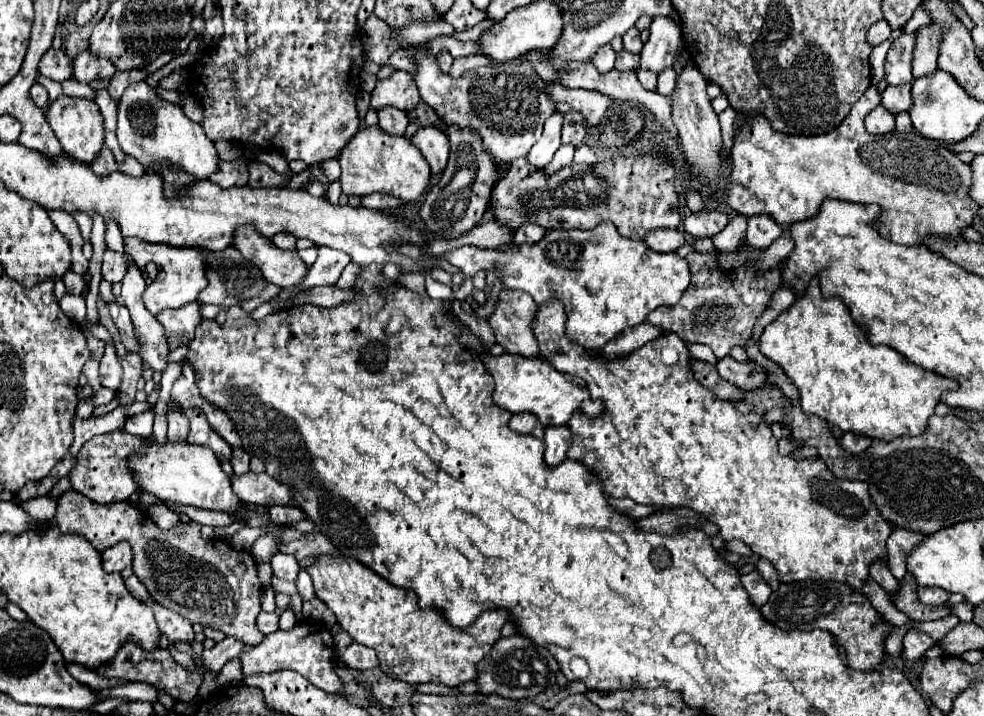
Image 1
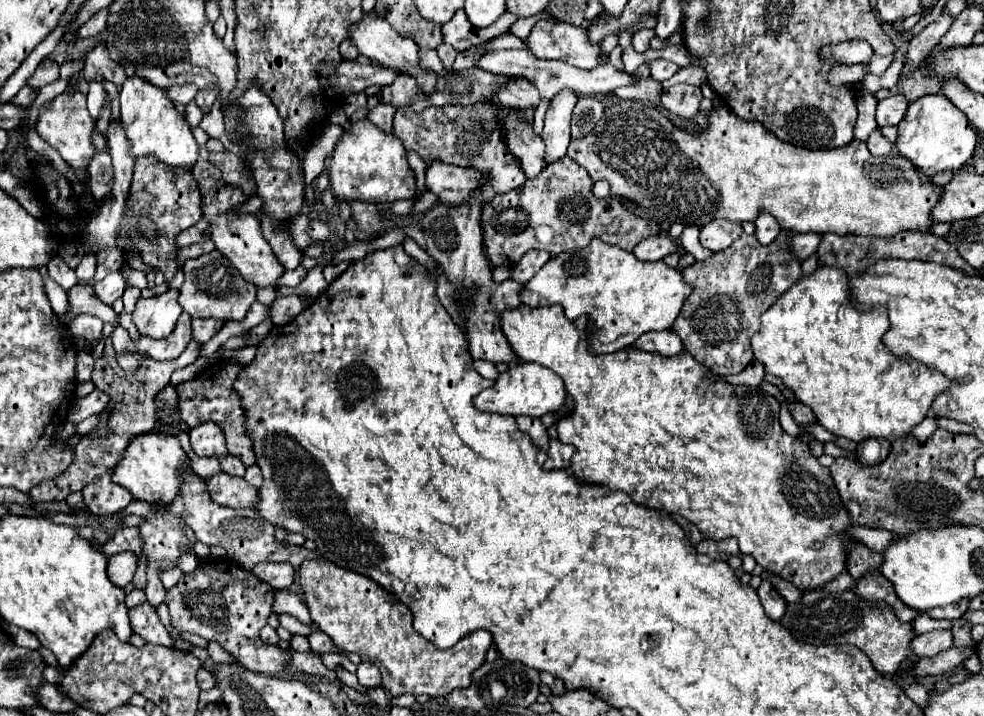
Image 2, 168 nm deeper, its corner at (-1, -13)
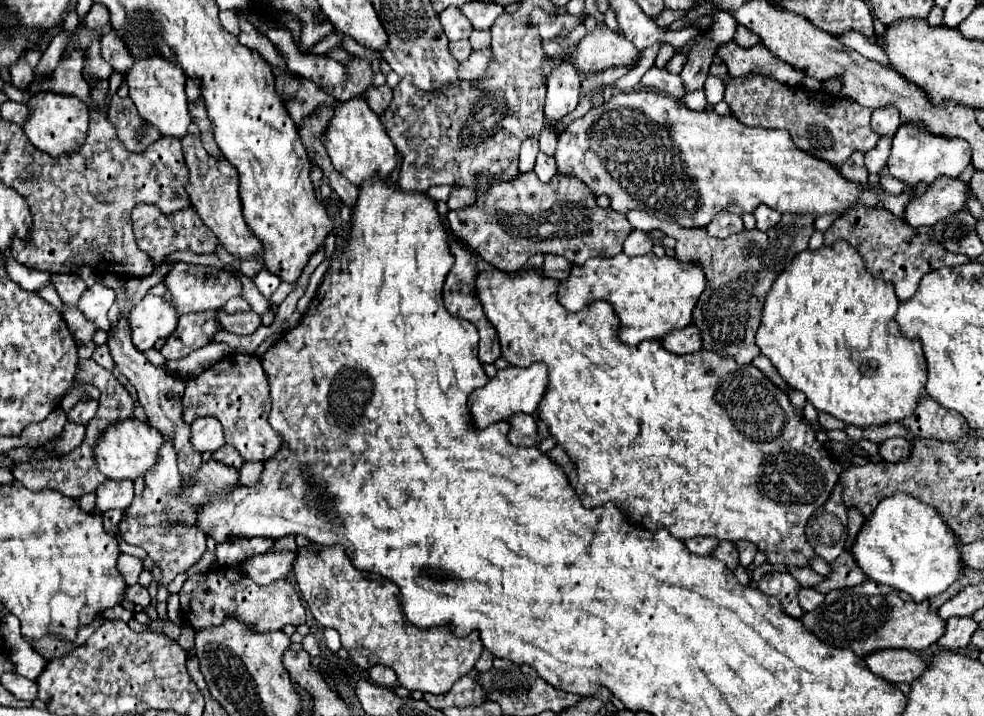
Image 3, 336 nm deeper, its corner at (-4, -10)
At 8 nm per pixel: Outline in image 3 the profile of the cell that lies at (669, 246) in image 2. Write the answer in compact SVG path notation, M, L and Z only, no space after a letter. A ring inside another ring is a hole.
M632 230L628 234L628 238L624 240L624 252L628 256L640 256L640 254L648 254L652 250L652 240L646 232L642 230Z

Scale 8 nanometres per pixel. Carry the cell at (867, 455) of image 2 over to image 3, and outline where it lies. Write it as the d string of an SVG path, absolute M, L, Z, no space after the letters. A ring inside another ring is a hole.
M890 438L880 444L880 454L886 462L906 462L912 454L912 444L906 438Z

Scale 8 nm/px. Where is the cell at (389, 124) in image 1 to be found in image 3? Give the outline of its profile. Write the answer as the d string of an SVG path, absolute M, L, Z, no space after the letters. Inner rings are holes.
M370 84L364 94L366 94L366 100L368 100L370 108L376 114L382 114L388 108L390 100L392 100L392 90L388 86L374 86L374 84Z

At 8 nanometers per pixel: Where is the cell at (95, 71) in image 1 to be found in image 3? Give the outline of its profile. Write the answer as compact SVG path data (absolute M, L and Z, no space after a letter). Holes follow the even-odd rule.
M110 30L102 36L102 58L106 58L106 62L112 64L116 72L126 72L130 64L134 64L132 54L128 52L126 44L120 40L116 30Z

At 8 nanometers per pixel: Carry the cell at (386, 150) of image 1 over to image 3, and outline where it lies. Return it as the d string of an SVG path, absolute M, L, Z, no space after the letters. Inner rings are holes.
M352 96L346 102L334 104L334 116L326 128L324 146L334 168L356 186L360 186L364 180L370 180L374 176L386 180L396 168L396 146L386 134L378 114L370 110L364 96Z

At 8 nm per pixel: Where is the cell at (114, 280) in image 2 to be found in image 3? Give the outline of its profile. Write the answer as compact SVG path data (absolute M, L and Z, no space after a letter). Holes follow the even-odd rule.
M96 282L92 288L88 288L80 300L78 300L78 310L86 316L86 320L90 320L92 324L96 324L98 328L102 328L106 332L108 328L108 310L114 304L114 290L102 286L100 282Z

